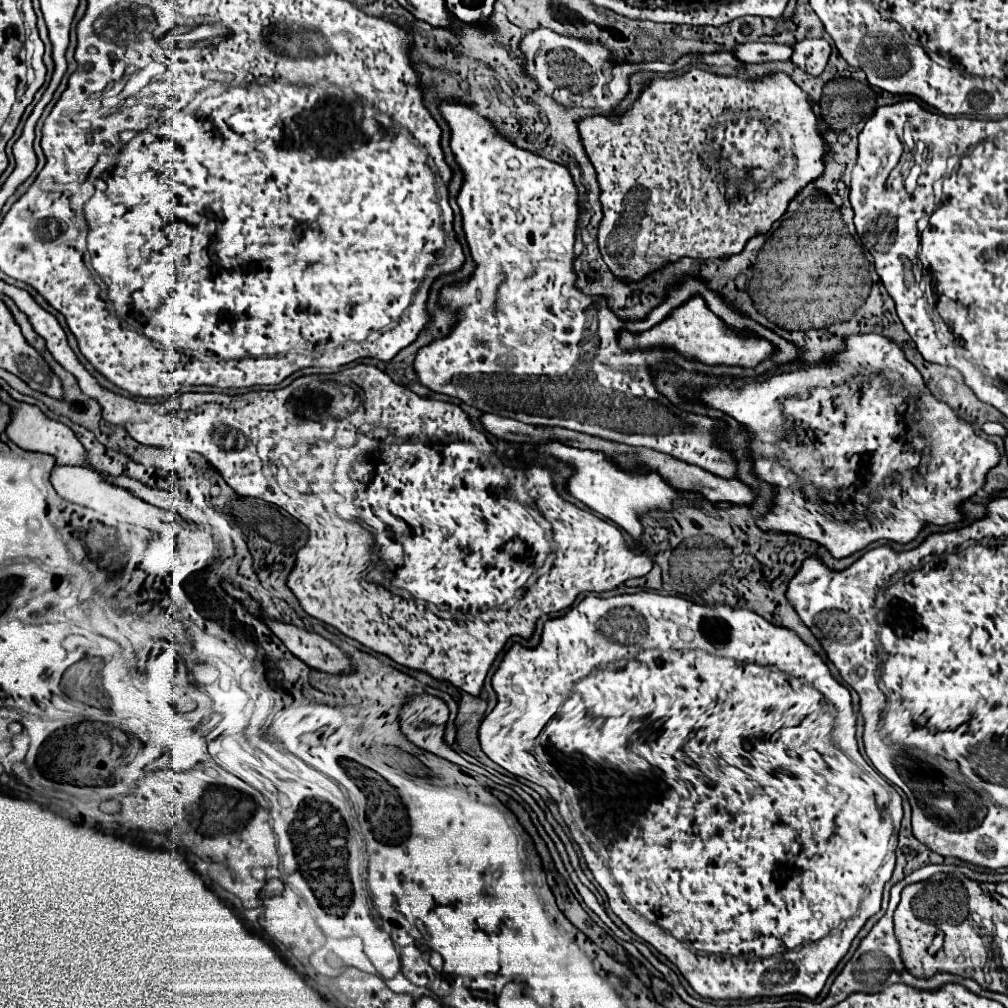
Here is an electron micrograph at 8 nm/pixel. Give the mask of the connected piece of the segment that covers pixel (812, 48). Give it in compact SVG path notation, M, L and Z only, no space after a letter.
M809 38L793 46L791 62L809 76L821 76L831 54L831 46L823 38Z

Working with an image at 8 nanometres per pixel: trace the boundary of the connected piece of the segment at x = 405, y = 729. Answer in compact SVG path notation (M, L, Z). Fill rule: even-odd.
M413 696L401 710L401 732L415 746L473 770L473 764L469 760L463 760L445 742L443 736L445 736L447 718L449 718L449 708L441 698Z

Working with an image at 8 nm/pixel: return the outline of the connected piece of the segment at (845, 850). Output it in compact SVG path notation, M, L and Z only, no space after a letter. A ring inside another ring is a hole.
M635 592L635 594L609 596L609 598L589 594L577 606L573 606L565 616L547 620L543 634L541 634L541 642L535 648L513 644L511 650L505 654L503 662L499 664L497 672L493 674L491 684L493 684L493 690L497 694L497 706L483 718L483 722L479 726L479 742L481 742L483 752L493 762L503 766L507 772L521 776L525 780L531 780L531 782L549 790L551 798L557 802L561 816L565 818L565 822L571 830L573 840L581 846L589 870L593 872L595 880L605 890L605 894L609 896L609 908L637 936L641 936L645 942L649 942L661 954L665 954L679 968L679 972L689 980L689 984L693 986L693 990L699 996L705 996L711 1000L749 1000L749 998L771 998L771 996L783 996L783 994L803 994L807 998L817 998L817 994L825 986L825 980L829 978L833 968L847 954L857 932L863 928L867 918L873 916L875 912L879 912L879 908L881 908L883 886L891 878L891 872L895 866L895 850L903 818L903 807L902 797L897 790L859 754L857 740L855 740L855 712L853 712L849 690L843 684L839 684L837 680L833 680L827 664L809 646L805 646L797 634L793 634L787 628L781 628L781 626L767 622L765 618L761 618L759 614L755 614L747 608L699 606L691 600L679 600L677 596L663 596L657 592ZM539 732L543 738L543 744L541 744L543 754L561 772L561 776L577 788L579 804L576 804L575 807L572 807L570 803L567 806L566 794L564 792L563 798L563 792L559 788L559 783L562 785L562 782L557 782L555 776L545 772L539 766L539 762L535 760L535 756L531 752L527 752L527 750L533 750L533 738ZM863 894L865 894L865 900L861 906L861 914L855 916ZM843 920L847 920L843 930L839 930L837 934L829 934ZM683 942L689 944L693 950L703 952L703 954L733 954L733 956L725 956L725 958L701 956L699 958ZM751 956L769 956L771 960L769 958L743 960L743 958L751 958Z

